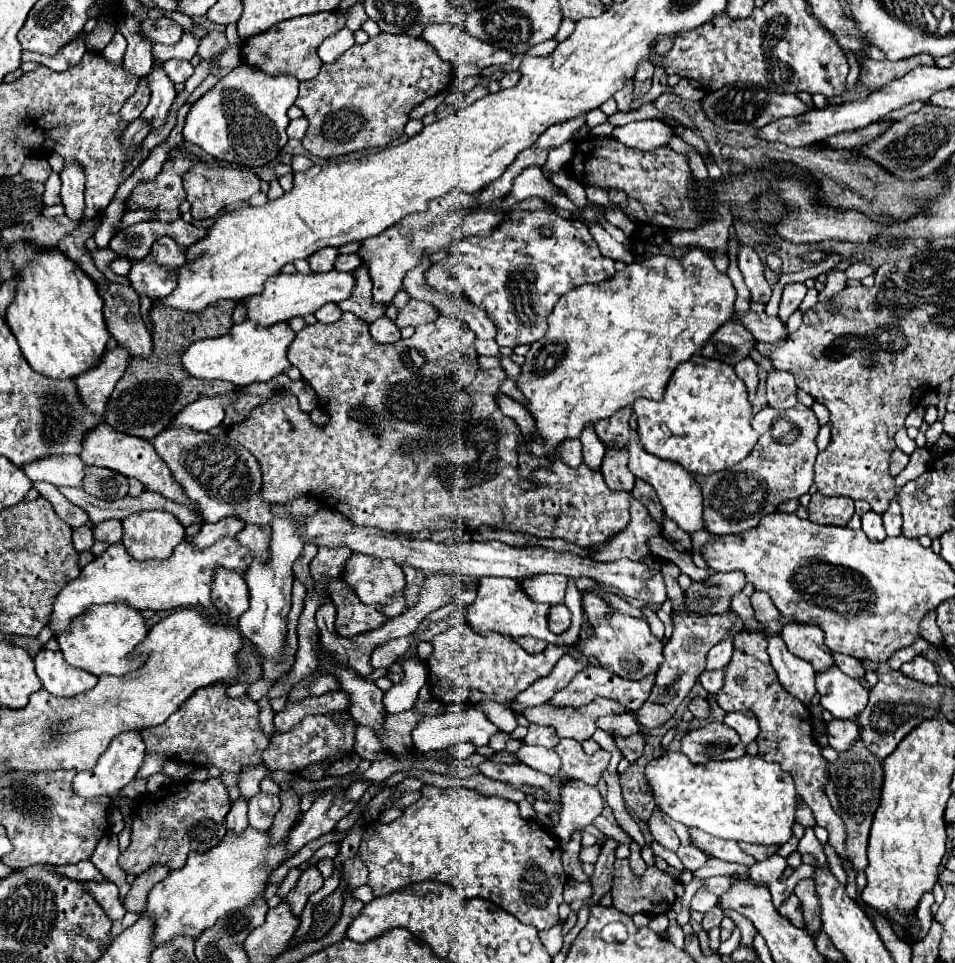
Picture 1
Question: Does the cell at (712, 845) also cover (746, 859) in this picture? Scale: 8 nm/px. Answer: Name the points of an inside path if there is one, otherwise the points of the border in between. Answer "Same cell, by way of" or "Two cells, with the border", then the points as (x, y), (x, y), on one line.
Same cell, by way of (716, 851)

